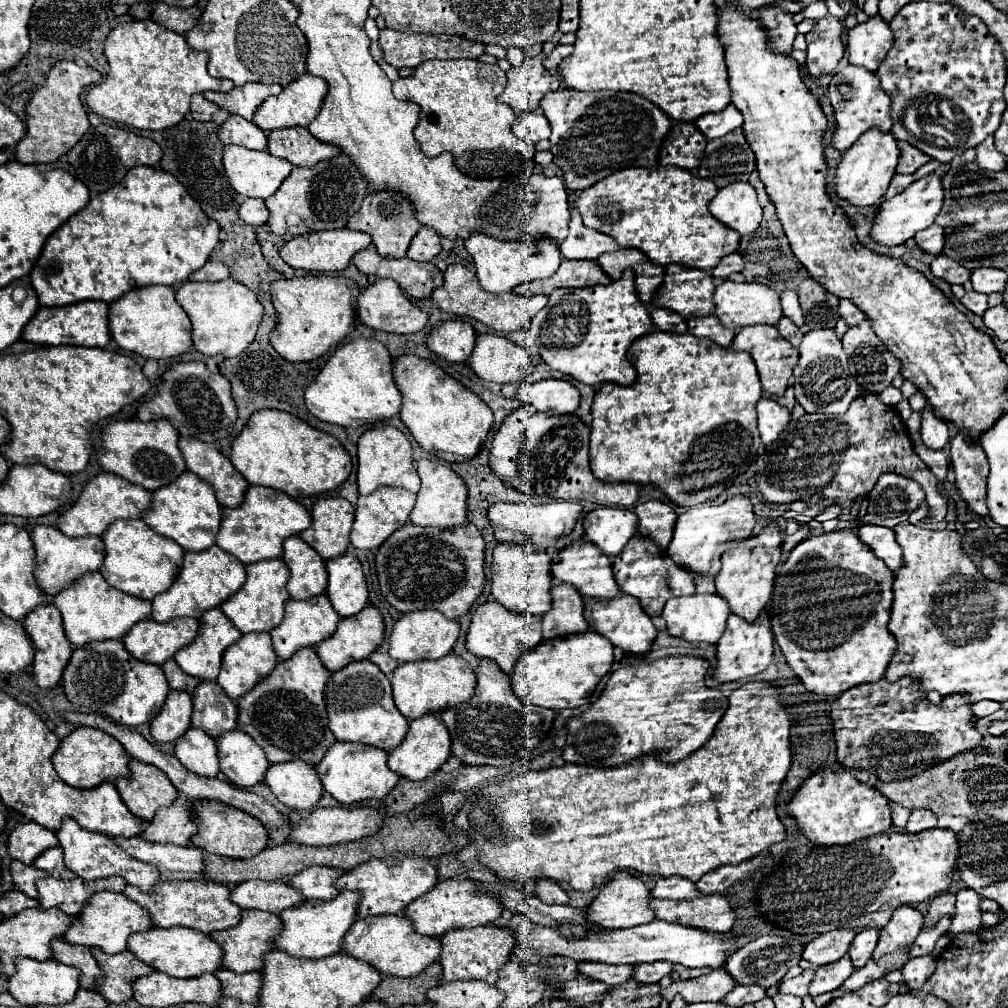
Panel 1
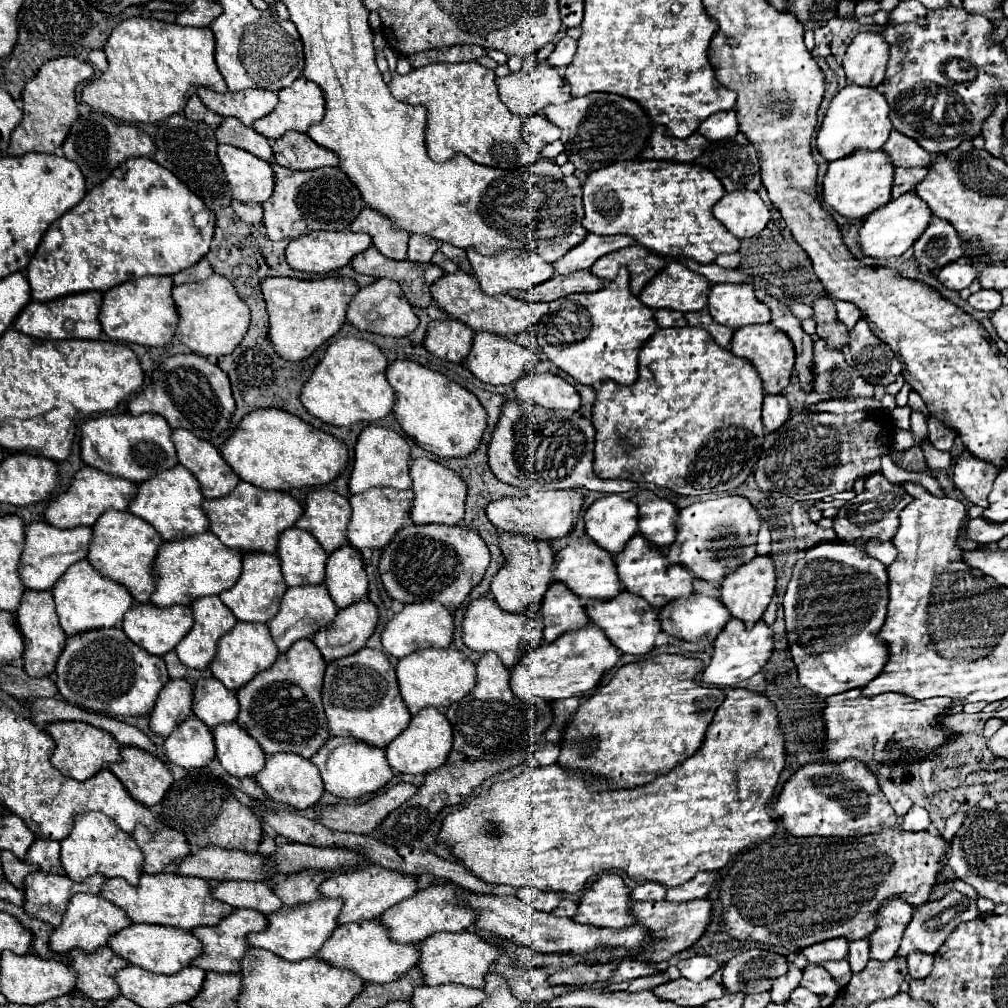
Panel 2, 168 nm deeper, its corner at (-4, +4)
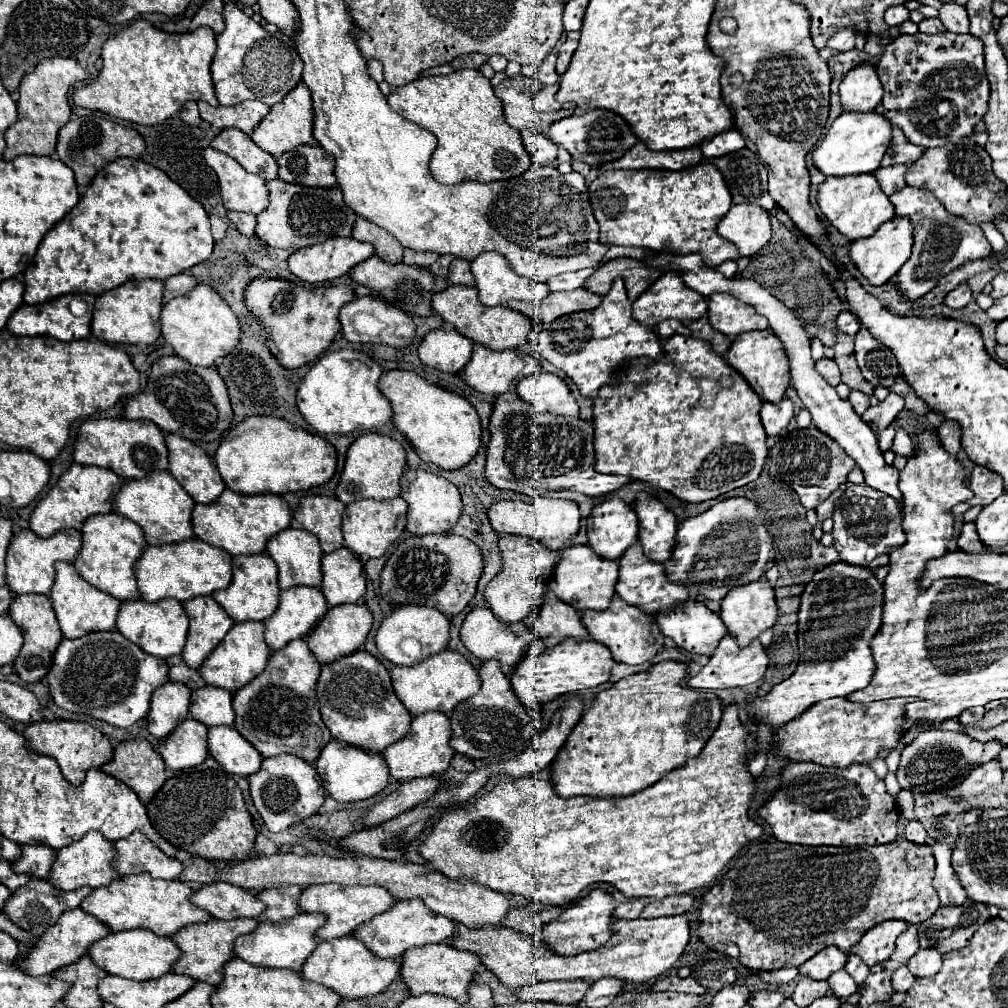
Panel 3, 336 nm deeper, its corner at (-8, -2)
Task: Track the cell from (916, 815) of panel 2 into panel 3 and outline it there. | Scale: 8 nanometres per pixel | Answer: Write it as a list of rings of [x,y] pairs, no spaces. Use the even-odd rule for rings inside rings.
[[[910,820],[910,822],[906,824],[904,838],[906,838],[906,840],[910,840],[910,842],[916,842],[916,844],[926,844],[928,832],[924,830],[924,826],[922,826],[922,822],[920,822],[920,820]]]

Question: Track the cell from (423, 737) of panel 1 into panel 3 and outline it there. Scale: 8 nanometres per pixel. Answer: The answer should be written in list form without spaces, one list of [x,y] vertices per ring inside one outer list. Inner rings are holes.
[[[426,712],[422,716],[416,716],[412,720],[412,728],[408,736],[392,746],[388,746],[382,756],[390,768],[390,776],[394,776],[400,782],[408,782],[414,778],[424,778],[424,776],[438,776],[442,774],[454,756],[454,750],[450,748],[450,738],[452,738],[452,728],[450,720],[442,712]]]

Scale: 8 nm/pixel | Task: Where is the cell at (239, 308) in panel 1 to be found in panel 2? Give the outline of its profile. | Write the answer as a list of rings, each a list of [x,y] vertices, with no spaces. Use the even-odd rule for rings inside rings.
[[[212,274],[210,278],[194,284],[180,284],[172,290],[172,300],[178,312],[178,326],[174,336],[198,356],[226,356],[244,338],[250,324],[250,310],[236,294],[228,278]]]

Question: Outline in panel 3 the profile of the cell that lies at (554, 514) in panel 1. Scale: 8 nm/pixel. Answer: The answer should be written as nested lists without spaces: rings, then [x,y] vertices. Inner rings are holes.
[[[534,498],[532,502],[522,500],[502,500],[490,506],[488,520],[498,534],[522,534],[538,540],[550,550],[560,550],[570,544],[580,528],[580,508],[572,500],[554,498]]]

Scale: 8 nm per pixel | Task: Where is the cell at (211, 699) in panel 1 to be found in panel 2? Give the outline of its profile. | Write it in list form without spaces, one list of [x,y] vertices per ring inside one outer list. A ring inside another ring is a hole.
[[[216,678],[198,680],[194,686],[192,712],[208,728],[214,728],[222,722],[234,722],[238,716],[238,700],[232,690],[228,690]]]

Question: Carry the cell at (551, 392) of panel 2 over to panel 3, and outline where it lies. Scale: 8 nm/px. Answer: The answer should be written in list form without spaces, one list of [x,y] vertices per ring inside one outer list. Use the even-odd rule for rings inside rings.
[[[540,372],[536,376],[526,376],[518,382],[516,392],[522,400],[532,404],[536,412],[550,412],[570,418],[580,416],[576,398],[572,396],[568,384],[556,374]]]

